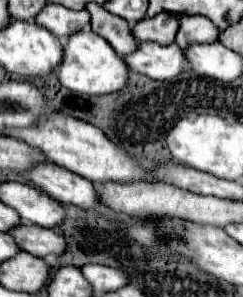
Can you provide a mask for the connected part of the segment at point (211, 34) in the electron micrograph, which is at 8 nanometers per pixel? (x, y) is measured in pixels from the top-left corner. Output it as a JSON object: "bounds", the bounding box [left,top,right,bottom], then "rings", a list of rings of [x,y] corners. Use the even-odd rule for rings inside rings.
{"bounds":[175,16,219,48],"rings":[[[179,16],[179,30],[175,42],[181,48],[187,48],[195,42],[215,42],[217,36],[219,30],[211,20],[205,20],[205,16]]]}

